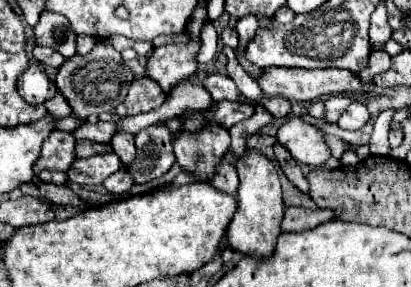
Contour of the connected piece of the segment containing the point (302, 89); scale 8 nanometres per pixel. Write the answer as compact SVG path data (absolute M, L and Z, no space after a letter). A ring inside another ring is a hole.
M264 68L262 76L258 78L258 84L264 92L264 96L284 96L288 100L300 100L300 102L310 102L318 98L326 98L332 94L342 94L342 92L372 92L374 84L362 84L358 74L352 74L348 70L336 70L336 68L326 68L326 70L304 70L304 68Z

